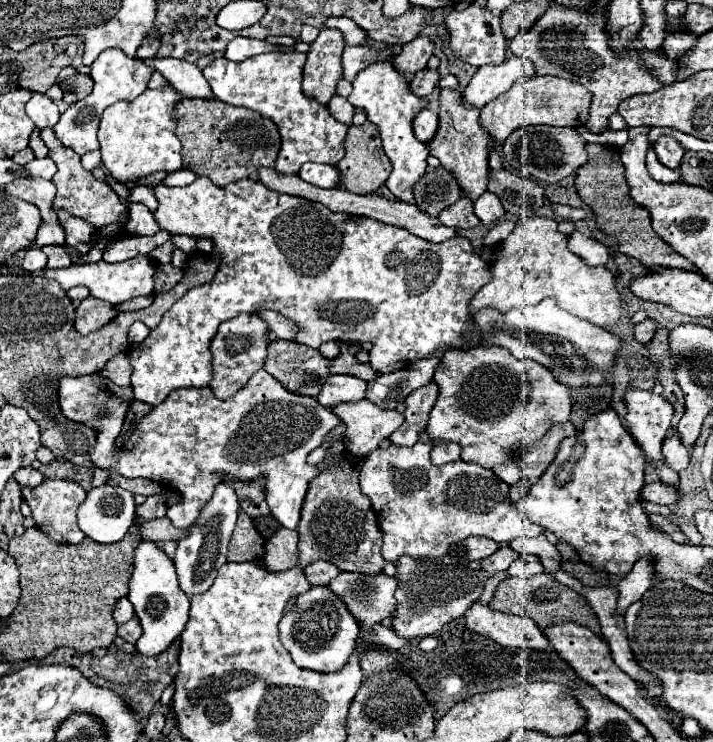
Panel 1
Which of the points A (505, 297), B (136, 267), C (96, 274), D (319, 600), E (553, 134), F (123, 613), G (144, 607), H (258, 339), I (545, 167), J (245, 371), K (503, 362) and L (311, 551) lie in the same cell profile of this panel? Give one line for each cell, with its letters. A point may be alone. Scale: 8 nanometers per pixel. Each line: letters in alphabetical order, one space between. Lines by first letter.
A
B C
D
E I
F
G
H J
K
L

